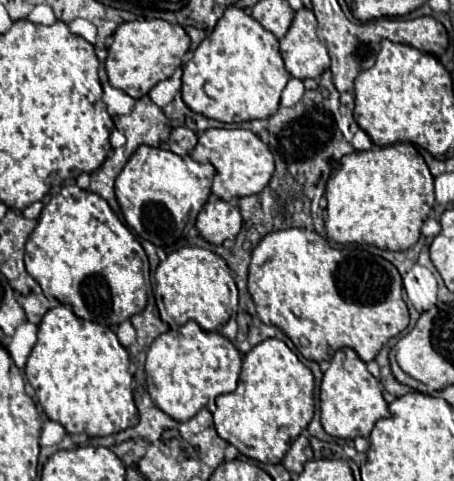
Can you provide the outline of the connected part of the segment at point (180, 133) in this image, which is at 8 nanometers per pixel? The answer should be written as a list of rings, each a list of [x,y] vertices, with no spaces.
[[[179,126],[179,128],[173,128],[169,137],[169,150],[179,154],[179,156],[187,156],[193,146],[197,144],[197,136],[193,130],[185,128],[185,126]]]

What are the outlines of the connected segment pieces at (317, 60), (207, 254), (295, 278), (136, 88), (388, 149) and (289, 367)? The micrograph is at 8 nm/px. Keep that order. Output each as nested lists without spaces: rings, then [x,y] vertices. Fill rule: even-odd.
[[[299,10],[295,14],[295,20],[289,28],[289,32],[285,34],[285,38],[281,38],[281,56],[285,60],[285,68],[287,72],[293,76],[293,78],[299,78],[299,80],[305,80],[305,78],[319,78],[323,74],[323,70],[329,68],[329,54],[327,54],[327,48],[323,42],[319,42],[317,34],[317,20],[313,16],[311,10]]]
[[[185,246],[169,254],[154,272],[153,295],[161,319],[172,330],[195,320],[203,330],[219,330],[237,310],[237,286],[221,256],[207,248]]]
[[[287,228],[267,234],[253,250],[248,268],[248,291],[265,324],[281,328],[297,350],[315,362],[331,360],[335,350],[353,348],[363,362],[375,360],[379,350],[409,326],[409,310],[403,302],[403,280],[399,270],[373,254],[367,246],[335,248],[317,232],[307,228]]]
[[[131,20],[123,22],[115,34],[107,54],[105,70],[109,84],[127,92],[131,98],[143,98],[155,84],[167,80],[181,66],[183,54],[189,50],[189,36],[179,24],[167,20]]]
[[[391,144],[391,146],[385,146],[385,148],[377,148],[377,150],[367,150],[367,152],[351,152],[347,156],[341,158],[341,166],[339,170],[327,180],[327,190],[325,190],[325,198],[327,198],[327,222],[325,222],[325,230],[327,230],[327,236],[337,242],[337,244],[373,244],[377,248],[383,248],[383,250],[407,250],[411,248],[419,236],[421,236],[421,224],[427,220],[431,208],[433,208],[433,202],[435,202],[434,193],[434,177],[432,176],[423,156],[419,154],[419,150],[413,146],[413,144]]]
[[[267,338],[245,354],[237,390],[217,398],[215,430],[241,454],[263,464],[277,464],[313,418],[313,388],[313,374],[297,354],[285,342]]]

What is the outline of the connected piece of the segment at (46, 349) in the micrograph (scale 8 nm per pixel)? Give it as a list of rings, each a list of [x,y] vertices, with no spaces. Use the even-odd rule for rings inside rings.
[[[61,304],[51,308],[39,324],[37,344],[27,358],[25,376],[45,414],[69,434],[111,436],[137,424],[129,364],[127,350],[109,326],[81,320],[69,304]]]

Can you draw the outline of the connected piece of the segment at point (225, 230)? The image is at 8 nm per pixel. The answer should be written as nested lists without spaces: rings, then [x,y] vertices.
[[[211,200],[203,206],[197,216],[199,234],[211,244],[223,244],[225,240],[235,240],[241,230],[239,208],[225,200]]]

